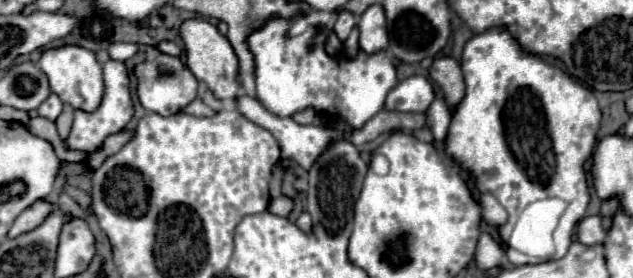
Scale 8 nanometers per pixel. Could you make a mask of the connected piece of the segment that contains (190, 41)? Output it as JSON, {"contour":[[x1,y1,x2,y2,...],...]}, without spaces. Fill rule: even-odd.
{"contour":[[188,19,182,25,180,35,188,51,188,67,196,75,196,79,204,81,216,99,234,101,238,97,240,83,238,83,238,57,230,41,212,23,202,21,202,19]]}

